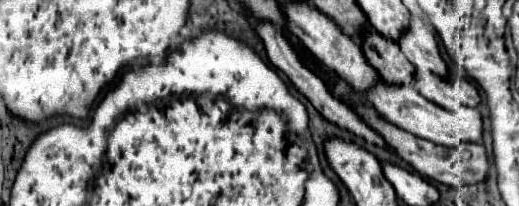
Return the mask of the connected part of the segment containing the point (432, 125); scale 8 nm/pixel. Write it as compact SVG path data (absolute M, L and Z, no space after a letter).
M380 78L380 84L376 84L374 92L368 92L366 98L388 122L400 126L402 130L406 130L418 138L426 138L426 140L442 144L442 146L458 146L468 140L474 140L474 142L480 140L480 134L482 134L480 114L474 112L474 118L464 118L464 114L454 114L450 110L444 110L442 106L420 96L408 84L396 86L396 84L388 84Z

